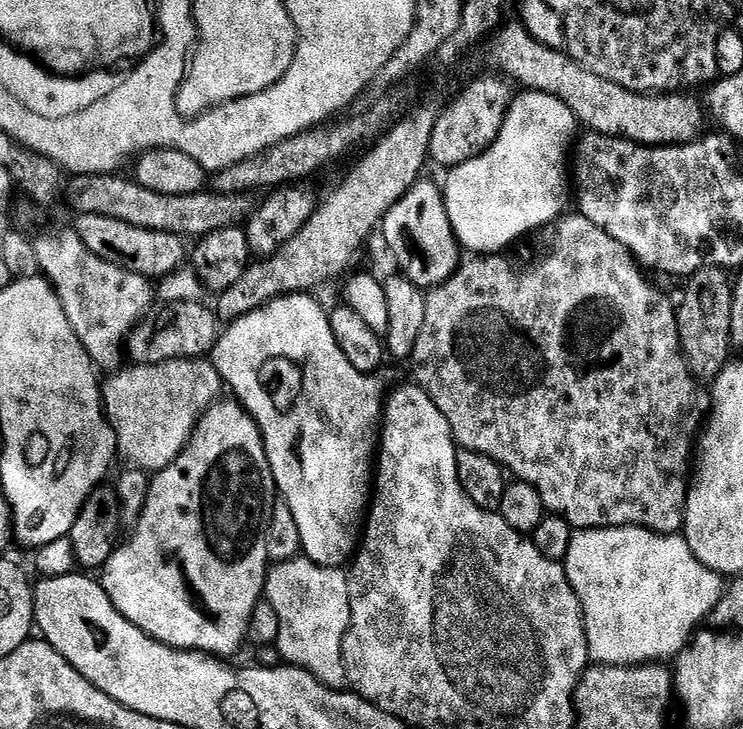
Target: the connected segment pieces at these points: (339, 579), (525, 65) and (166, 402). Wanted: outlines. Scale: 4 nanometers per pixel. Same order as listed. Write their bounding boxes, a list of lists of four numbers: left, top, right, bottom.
[[264,558,350,689],[487,22,706,148],[102,358,222,474]]

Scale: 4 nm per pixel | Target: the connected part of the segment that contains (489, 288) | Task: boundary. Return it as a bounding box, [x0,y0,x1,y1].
[410,214,710,536]

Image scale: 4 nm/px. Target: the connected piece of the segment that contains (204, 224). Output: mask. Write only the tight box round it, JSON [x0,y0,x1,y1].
[66,174,258,238]

